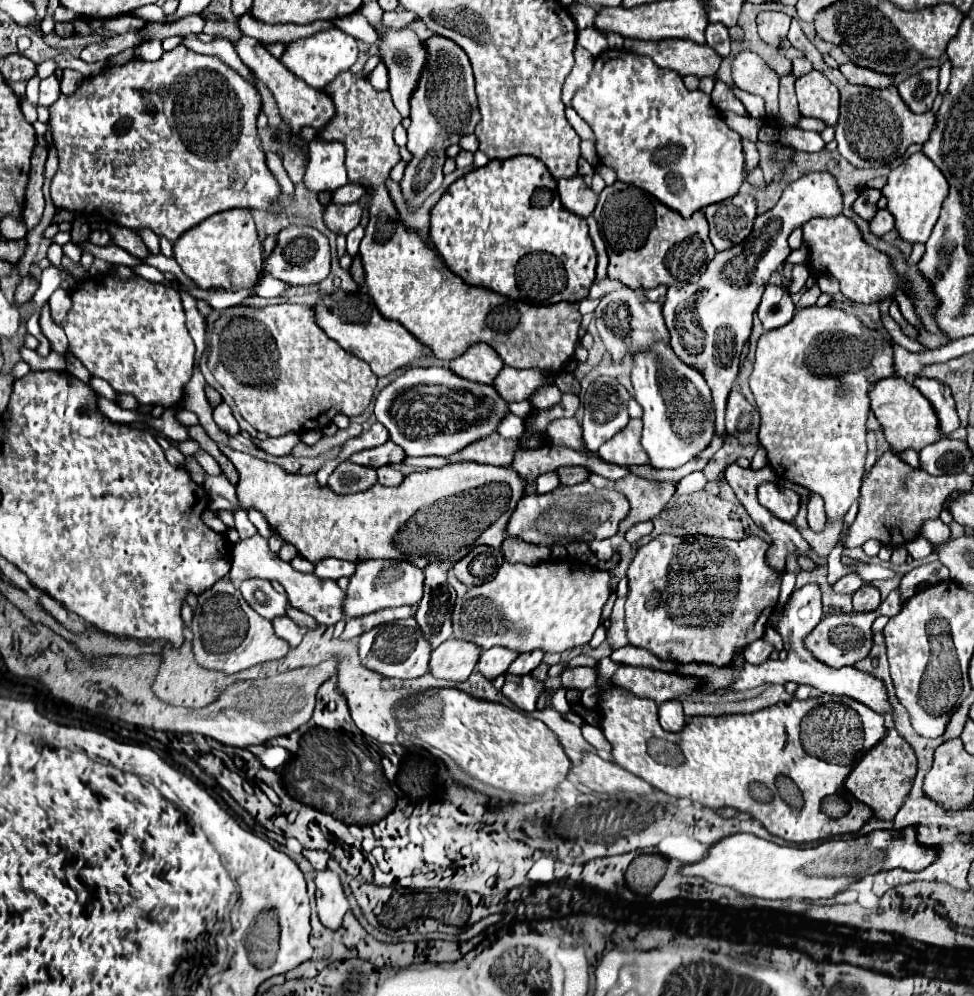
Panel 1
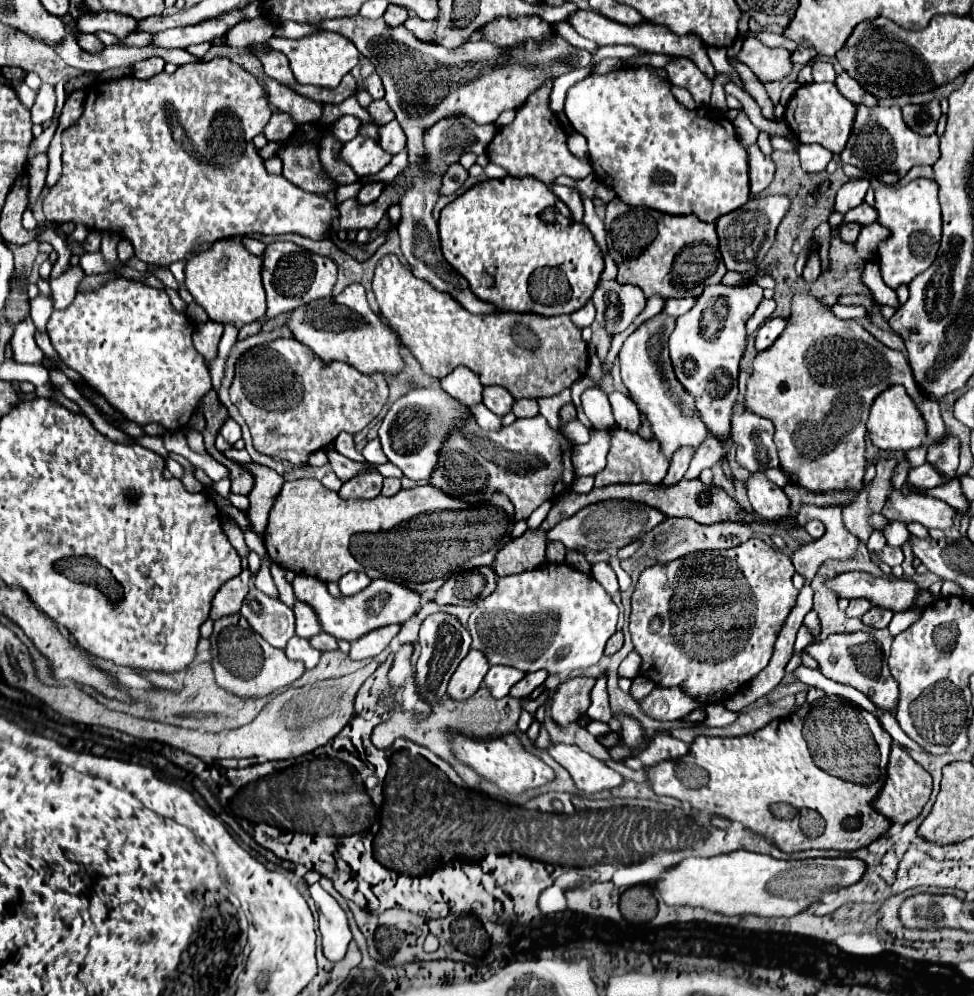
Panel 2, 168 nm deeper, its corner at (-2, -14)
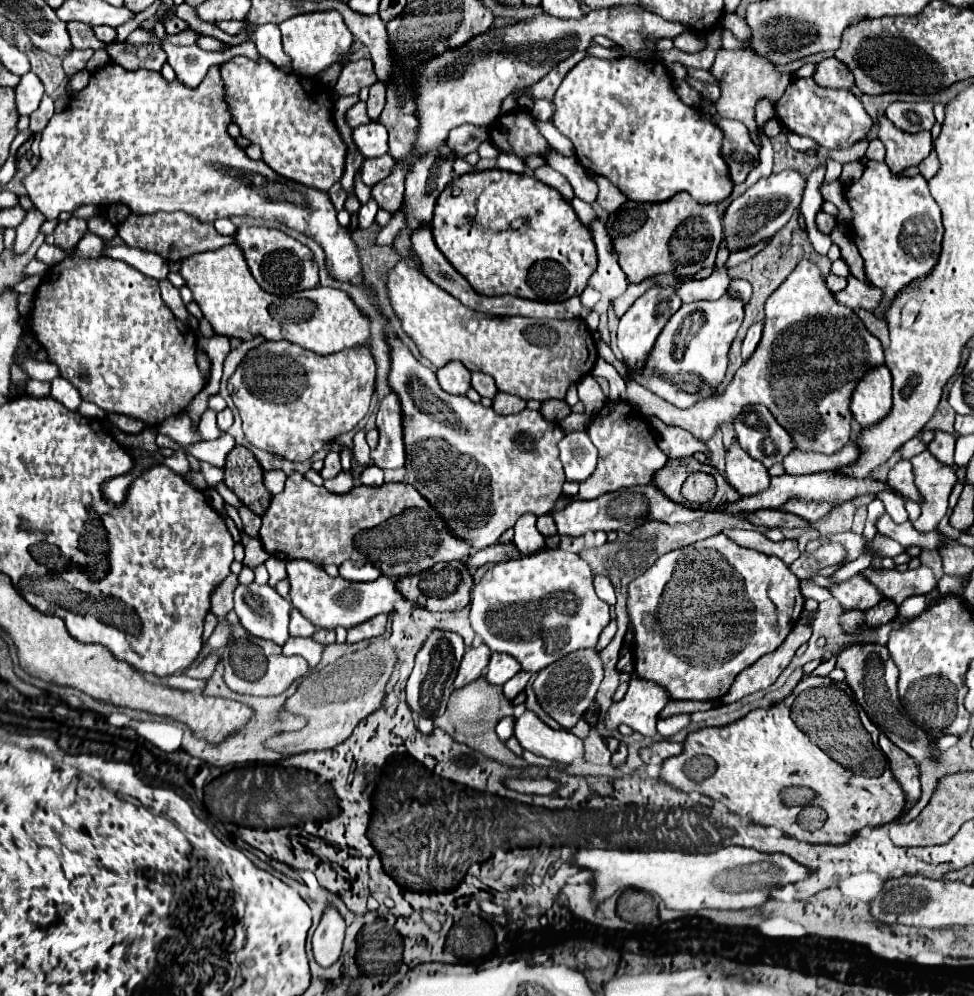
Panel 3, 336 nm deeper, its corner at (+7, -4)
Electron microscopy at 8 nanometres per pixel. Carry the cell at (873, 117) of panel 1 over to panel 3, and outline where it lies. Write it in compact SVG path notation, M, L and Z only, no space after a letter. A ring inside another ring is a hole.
M878 118L878 138L886 146L886 164L890 166L890 172L894 176L900 176L902 170L910 166L918 166L924 158L928 158L932 140L930 132L918 132L918 134L906 134L902 130L896 130L888 118Z

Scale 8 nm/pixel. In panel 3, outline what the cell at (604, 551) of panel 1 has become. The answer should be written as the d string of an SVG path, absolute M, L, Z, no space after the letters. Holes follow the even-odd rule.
M596 576L594 578L594 586L596 586L596 594L600 600L604 600L608 606L616 604L616 596L614 596L614 588L610 584L610 580L606 576Z

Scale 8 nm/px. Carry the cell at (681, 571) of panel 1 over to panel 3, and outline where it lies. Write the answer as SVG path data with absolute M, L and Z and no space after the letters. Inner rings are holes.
M716 534L682 550L668 552L628 586L628 614L636 640L636 674L662 686L672 700L720 700L744 668L752 666L764 654L774 652L786 640L790 630L800 620L802 610L804 596L800 592L800 580L780 558L742 548L724 534ZM760 598L766 598L766 602L774 606L774 626L770 626L770 622L760 626L756 608ZM668 610L674 610L670 618L676 622L672 624L672 630L662 630L658 622L668 616Z

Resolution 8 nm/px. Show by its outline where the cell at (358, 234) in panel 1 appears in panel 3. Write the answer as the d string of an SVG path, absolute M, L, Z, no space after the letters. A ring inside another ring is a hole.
M370 198L358 212L358 228L370 228L374 224L374 216L378 212L378 204Z

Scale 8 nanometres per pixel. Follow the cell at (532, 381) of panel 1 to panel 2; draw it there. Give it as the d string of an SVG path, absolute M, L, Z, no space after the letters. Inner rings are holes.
M485 386L485 406L497 414L497 416L505 416L511 406L513 406L515 398L511 396L511 392L507 392L505 388L499 386Z

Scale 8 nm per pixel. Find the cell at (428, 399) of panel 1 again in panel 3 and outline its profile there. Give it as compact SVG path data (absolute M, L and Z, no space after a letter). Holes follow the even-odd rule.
M388 394L380 400L376 422L380 430L380 442L378 448L370 452L372 464L382 470L402 468L406 458L402 440L402 412L396 394Z

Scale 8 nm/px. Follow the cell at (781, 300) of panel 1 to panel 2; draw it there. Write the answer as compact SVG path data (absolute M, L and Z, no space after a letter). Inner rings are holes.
M769 318L759 330L757 330L757 336L755 336L755 348L761 352L765 348L769 348L783 332L783 328L787 326L787 320L785 318Z

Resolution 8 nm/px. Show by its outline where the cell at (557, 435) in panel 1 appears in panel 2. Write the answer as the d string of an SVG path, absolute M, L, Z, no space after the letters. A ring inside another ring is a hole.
M570 388L563 390L557 396L539 399L539 404L541 404L541 415L547 418L547 422L551 424L551 428L559 430L559 424L561 424L559 410L561 410L561 406L563 406L563 404L567 404L567 402L571 401Z

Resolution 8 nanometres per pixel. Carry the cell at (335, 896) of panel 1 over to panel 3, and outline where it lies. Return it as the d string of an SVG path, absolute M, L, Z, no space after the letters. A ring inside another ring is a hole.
M328 908L322 916L320 926L316 928L312 936L312 952L314 960L318 966L328 968L332 966L342 952L342 942L344 942L344 918L336 908Z

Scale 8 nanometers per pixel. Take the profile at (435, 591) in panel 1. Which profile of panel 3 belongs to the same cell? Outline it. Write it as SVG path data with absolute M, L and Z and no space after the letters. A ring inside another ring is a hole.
M438 630L430 632L430 638L424 642L422 650L416 656L416 664L406 686L406 704L410 706L412 712L416 712L422 718L436 718L438 714L446 712L446 702L450 694L456 690L454 678L462 662L462 656L464 656L464 642L458 634Z

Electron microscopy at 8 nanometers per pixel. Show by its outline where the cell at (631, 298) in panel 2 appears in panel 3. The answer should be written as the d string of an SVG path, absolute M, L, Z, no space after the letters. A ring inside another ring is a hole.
M600 218L592 220L590 232L592 232L592 238L594 238L594 244L598 250L598 268L590 276L588 284L592 288L596 288L602 296L618 298L628 288L628 278L622 272L622 268L618 266L618 254L612 248L612 240L606 232L604 222Z

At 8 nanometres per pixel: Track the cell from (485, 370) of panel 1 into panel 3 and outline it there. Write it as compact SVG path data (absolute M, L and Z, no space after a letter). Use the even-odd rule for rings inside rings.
M448 362L436 372L438 382L448 394L466 394L470 388L470 370L462 362Z

